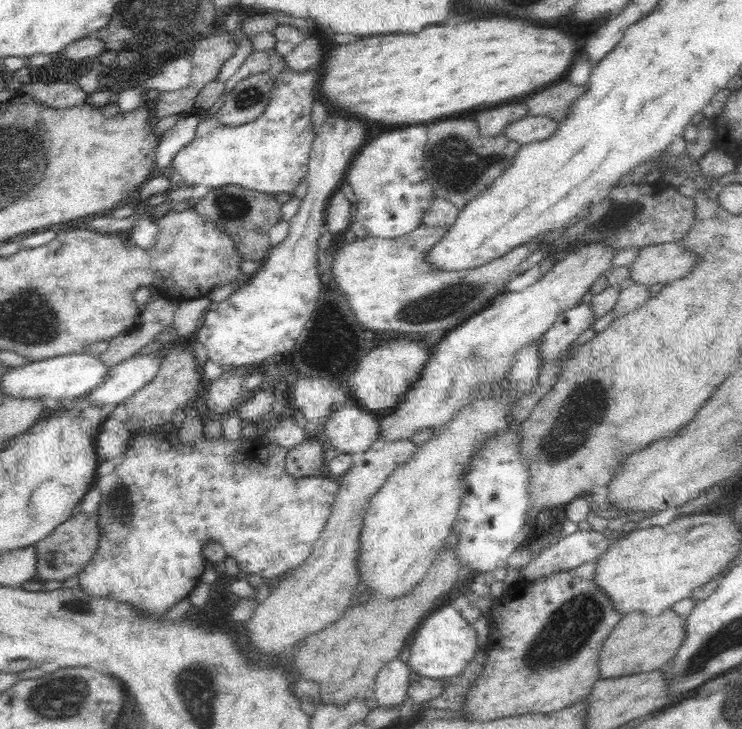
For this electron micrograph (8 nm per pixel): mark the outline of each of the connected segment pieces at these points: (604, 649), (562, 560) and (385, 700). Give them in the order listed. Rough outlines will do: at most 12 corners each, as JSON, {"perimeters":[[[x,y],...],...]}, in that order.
{"perimeters":[[[630,612],[599,650],[599,678],[659,670],[685,617]],[[578,530],[532,558],[527,581],[597,560],[610,539]],[[399,655],[375,678],[373,707],[398,706],[411,685]]]}

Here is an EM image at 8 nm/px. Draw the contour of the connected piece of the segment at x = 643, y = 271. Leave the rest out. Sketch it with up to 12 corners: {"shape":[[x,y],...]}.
{"shape":[[677,241],[644,247],[630,280],[652,286],[686,276],[697,255]]}

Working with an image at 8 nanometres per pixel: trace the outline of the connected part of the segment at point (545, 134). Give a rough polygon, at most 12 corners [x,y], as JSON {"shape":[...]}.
{"shape":[[528,116],[503,135],[525,145],[547,139],[560,124],[549,116]]}

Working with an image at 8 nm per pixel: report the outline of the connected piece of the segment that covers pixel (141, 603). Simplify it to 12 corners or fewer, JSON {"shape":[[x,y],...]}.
{"shape":[[136,436],[79,587],[158,616],[218,542],[275,581],[337,478],[259,438]]}

